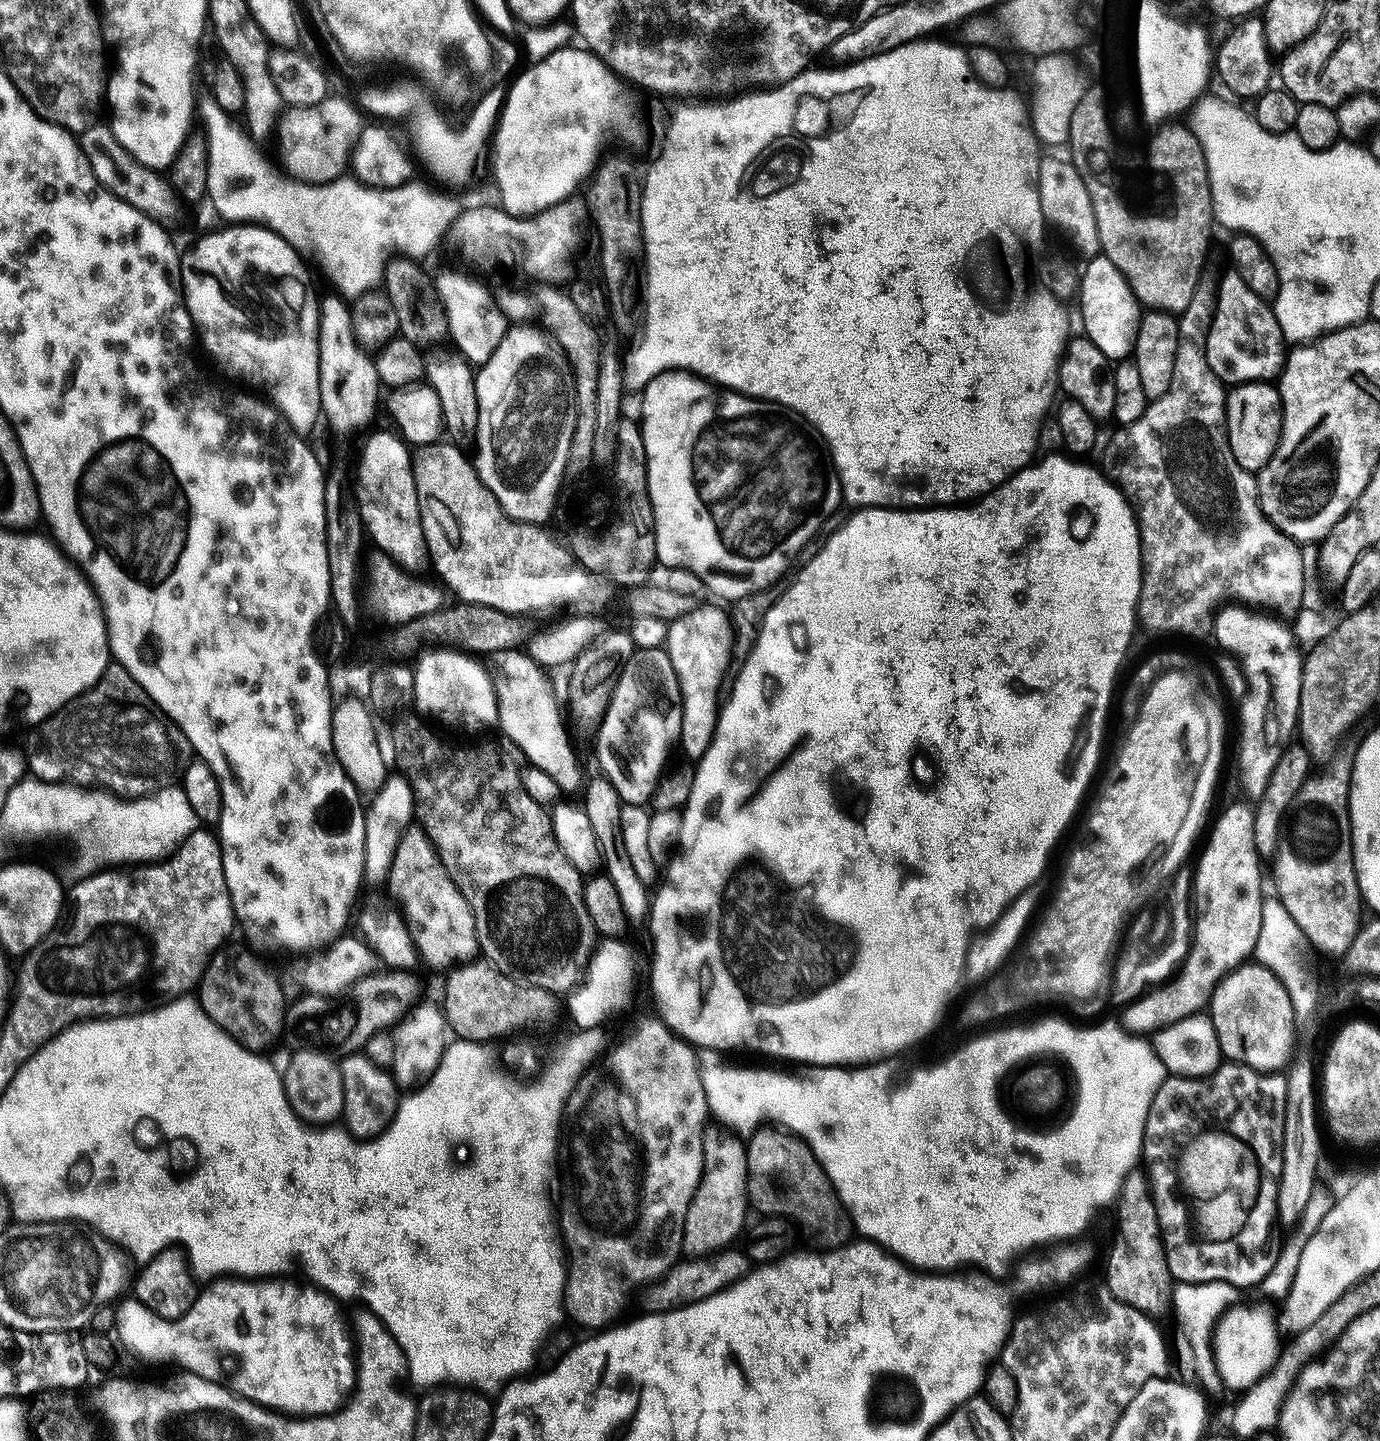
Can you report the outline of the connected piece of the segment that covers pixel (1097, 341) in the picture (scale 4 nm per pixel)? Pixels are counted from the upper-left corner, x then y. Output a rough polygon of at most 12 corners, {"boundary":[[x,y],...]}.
{"boundary":[[1102,254],[1080,273],[1080,320],[1106,358],[1133,355],[1142,305]]}

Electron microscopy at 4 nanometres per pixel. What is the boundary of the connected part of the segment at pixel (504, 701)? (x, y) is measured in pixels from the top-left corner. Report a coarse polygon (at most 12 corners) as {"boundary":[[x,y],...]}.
{"boundary":[[524,650],[497,652],[499,731],[565,793],[576,761],[549,673]]}

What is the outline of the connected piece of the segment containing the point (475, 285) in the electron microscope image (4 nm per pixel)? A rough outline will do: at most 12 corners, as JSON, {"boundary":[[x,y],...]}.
{"boundary":[[458,270],[432,279],[453,347],[484,364],[507,332],[505,311]]}

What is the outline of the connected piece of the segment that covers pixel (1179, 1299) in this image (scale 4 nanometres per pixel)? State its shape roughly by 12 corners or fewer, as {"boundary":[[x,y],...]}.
{"boundary":[[1181,1284],[1171,1315],[1194,1375],[1221,1383],[1214,1333],[1233,1284]]}

